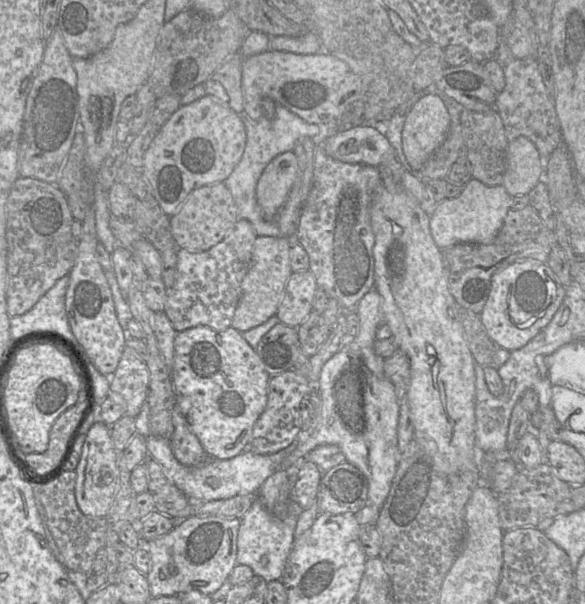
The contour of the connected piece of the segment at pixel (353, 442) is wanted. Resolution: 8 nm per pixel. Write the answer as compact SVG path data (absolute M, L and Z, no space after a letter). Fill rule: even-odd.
M375 289L366 293L356 305L355 311L359 316L357 336L348 338L347 343L321 369L318 381L320 413L317 423L305 434L302 434L301 430L296 439L296 448L284 458L282 467L280 467L287 470L293 485L293 479L301 467L301 461L304 461L304 457L309 452L321 445L337 445L345 455L346 461L356 466L367 478L368 503L379 509L389 494L400 458L397 435L400 402L397 399L394 385L384 374L385 358L378 356L374 351L376 331L383 323L381 305L382 298Z

